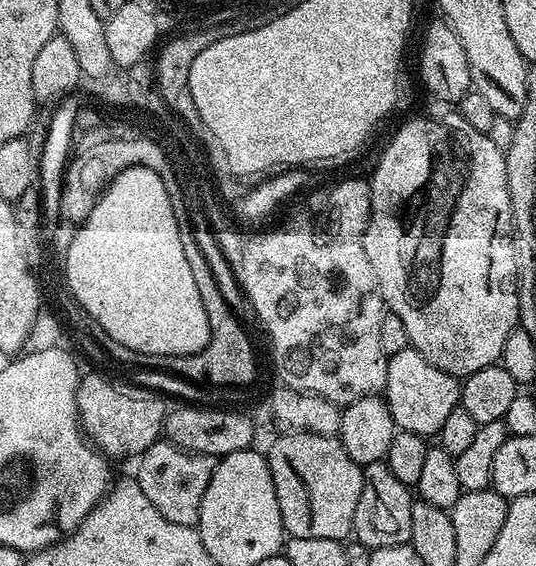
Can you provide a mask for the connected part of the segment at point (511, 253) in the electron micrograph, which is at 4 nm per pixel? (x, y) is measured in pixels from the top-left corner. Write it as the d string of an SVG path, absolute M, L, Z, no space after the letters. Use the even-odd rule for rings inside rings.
M454 115L451 121L406 121L394 133L394 138L386 145L374 177L369 178L372 195L370 222L360 240L368 259L372 262L372 271L376 271L376 283L382 292L382 300L389 312L400 315L400 320L408 331L411 346L445 373L465 379L489 365L497 365L502 360L504 342L514 329L519 328L518 319L518 248L514 245L514 216L512 203L508 195L508 175L506 174L506 154L503 146L492 143L488 133L476 131L461 116Z

